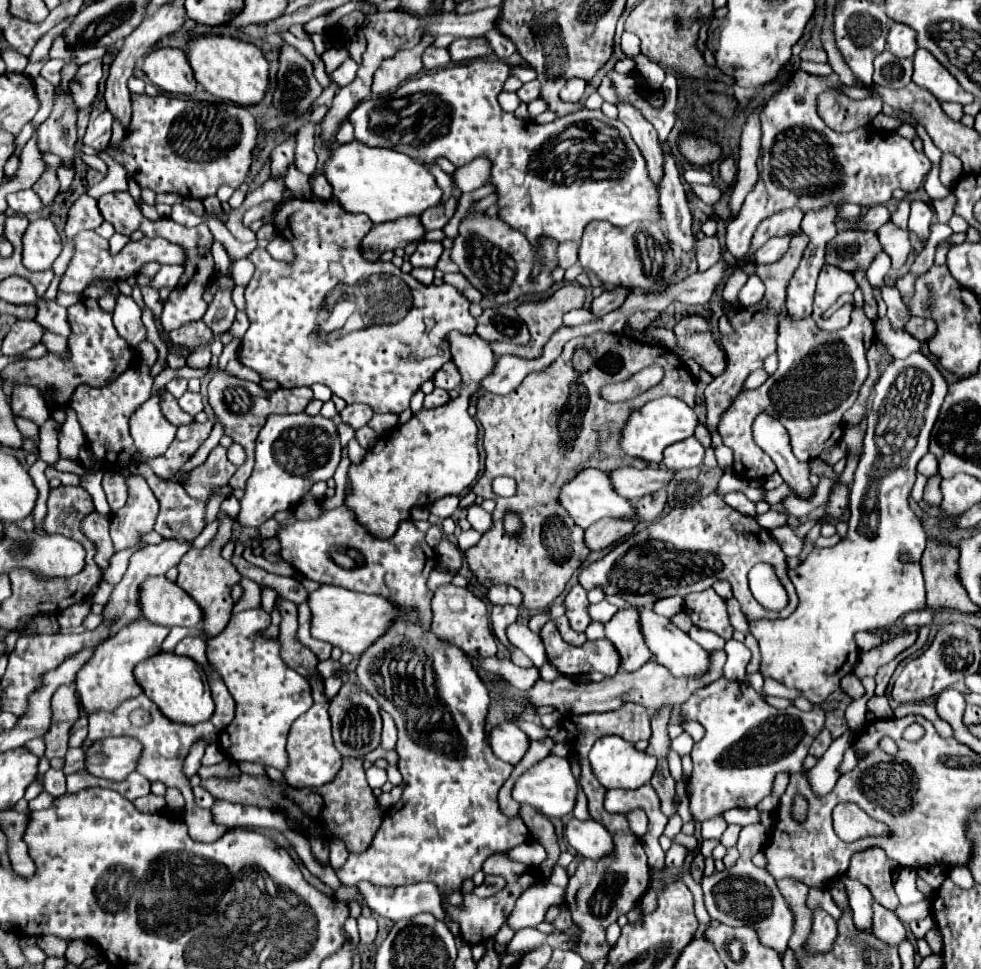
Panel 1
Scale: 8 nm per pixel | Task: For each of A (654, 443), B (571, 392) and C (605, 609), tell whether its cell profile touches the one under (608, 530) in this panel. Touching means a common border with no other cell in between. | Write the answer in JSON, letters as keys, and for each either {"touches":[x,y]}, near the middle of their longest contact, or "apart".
{"A":"apart","B":{"touches":[584,542]},"C":"apart"}

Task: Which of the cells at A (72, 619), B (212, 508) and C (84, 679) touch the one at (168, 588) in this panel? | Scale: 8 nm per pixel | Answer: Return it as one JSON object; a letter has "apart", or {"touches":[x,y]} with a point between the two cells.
{"A":"apart","B":"apart","C":{"touches":[156,623]}}

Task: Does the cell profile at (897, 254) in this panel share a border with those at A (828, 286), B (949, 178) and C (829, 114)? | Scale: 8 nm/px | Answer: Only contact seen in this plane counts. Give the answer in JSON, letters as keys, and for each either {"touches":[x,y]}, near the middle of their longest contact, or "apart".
{"A":"apart","B":"apart","C":"apart"}

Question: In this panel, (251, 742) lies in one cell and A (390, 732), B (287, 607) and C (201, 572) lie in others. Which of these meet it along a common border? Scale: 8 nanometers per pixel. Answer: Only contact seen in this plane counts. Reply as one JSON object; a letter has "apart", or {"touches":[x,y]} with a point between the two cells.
{"A":"apart","B":{"touches":[290,666]},"C":{"touches":[222,630]}}

